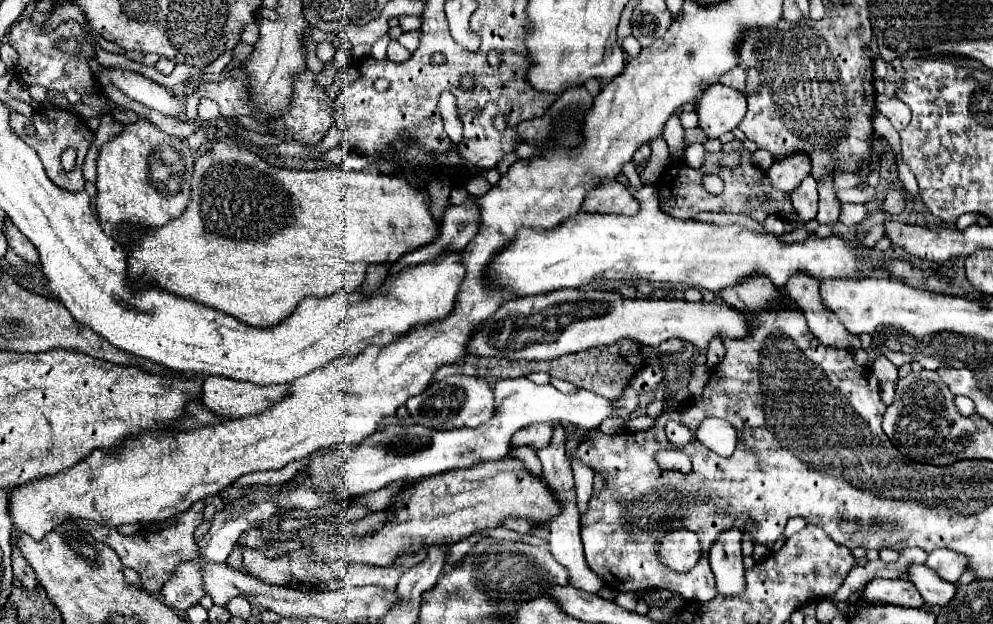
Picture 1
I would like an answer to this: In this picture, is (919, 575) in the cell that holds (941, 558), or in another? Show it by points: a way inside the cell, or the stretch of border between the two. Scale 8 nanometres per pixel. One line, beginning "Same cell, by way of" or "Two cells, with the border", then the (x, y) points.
Two cells, with the border (924, 564), (926, 567), (929, 567), (932, 571), (935, 571), (936, 575), (940, 576), (940, 579), (948, 580), (950, 583), (954, 584)

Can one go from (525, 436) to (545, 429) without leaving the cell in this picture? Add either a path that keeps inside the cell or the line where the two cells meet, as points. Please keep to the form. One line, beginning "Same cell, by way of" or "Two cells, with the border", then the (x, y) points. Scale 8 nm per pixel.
Same cell, by way of (535, 436)

